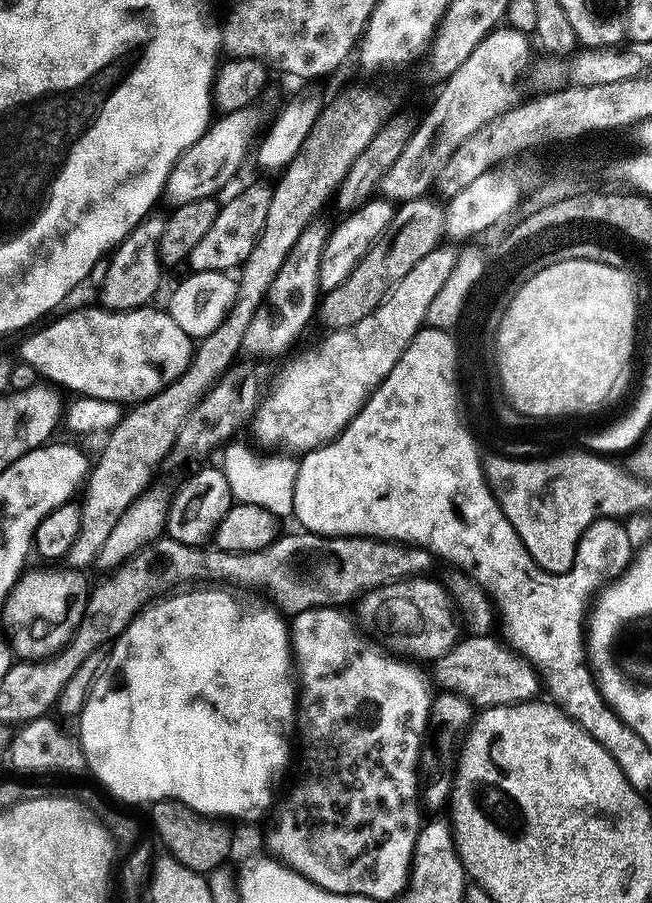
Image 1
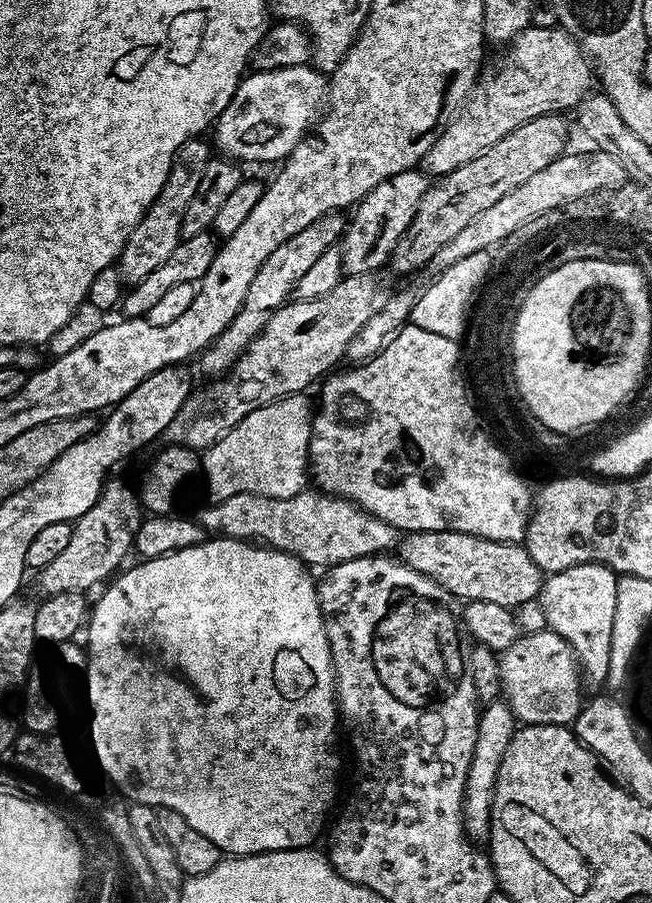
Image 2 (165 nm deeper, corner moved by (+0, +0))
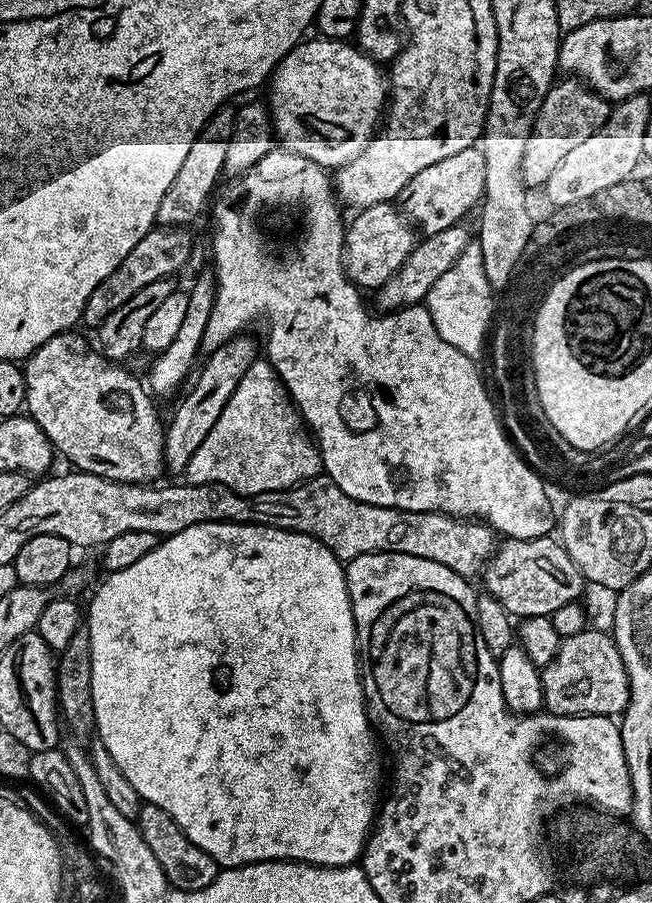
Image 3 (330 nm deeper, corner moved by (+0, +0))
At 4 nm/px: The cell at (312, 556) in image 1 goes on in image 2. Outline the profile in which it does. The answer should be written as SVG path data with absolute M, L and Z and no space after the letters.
M410 532L399 543L398 556L418 570L418 574L426 574L461 602L495 602L515 610L522 602L537 599L546 579L523 543L487 540L474 534Z

